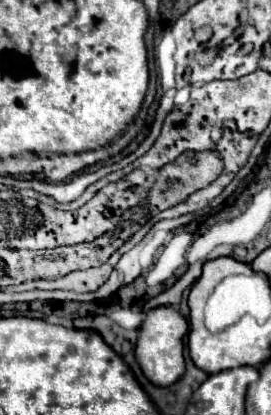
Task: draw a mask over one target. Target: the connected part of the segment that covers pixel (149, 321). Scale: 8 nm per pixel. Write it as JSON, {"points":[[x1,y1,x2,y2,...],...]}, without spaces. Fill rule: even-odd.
{"points":[[157,307,151,309,139,329,139,341,135,345,135,357,141,365,141,371,151,383,157,387,173,385,185,373,185,359,183,359,183,337,187,333,187,321,183,315,173,307]]}

